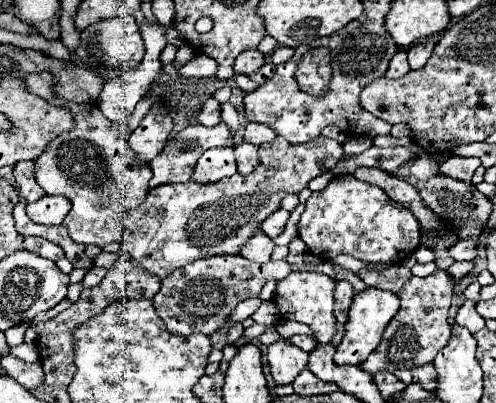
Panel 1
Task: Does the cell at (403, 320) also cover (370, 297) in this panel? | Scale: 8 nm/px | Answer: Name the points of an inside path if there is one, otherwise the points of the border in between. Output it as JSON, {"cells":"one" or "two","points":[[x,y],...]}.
{"cells":"two","points":[[360,366],[368,358],[368,355],[376,350],[388,323],[400,310],[401,301],[398,294]]}

